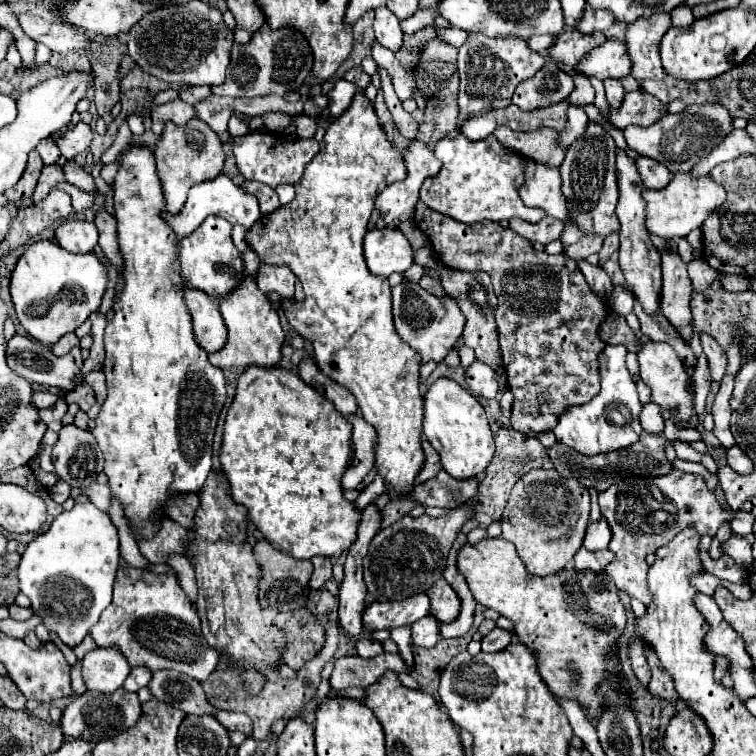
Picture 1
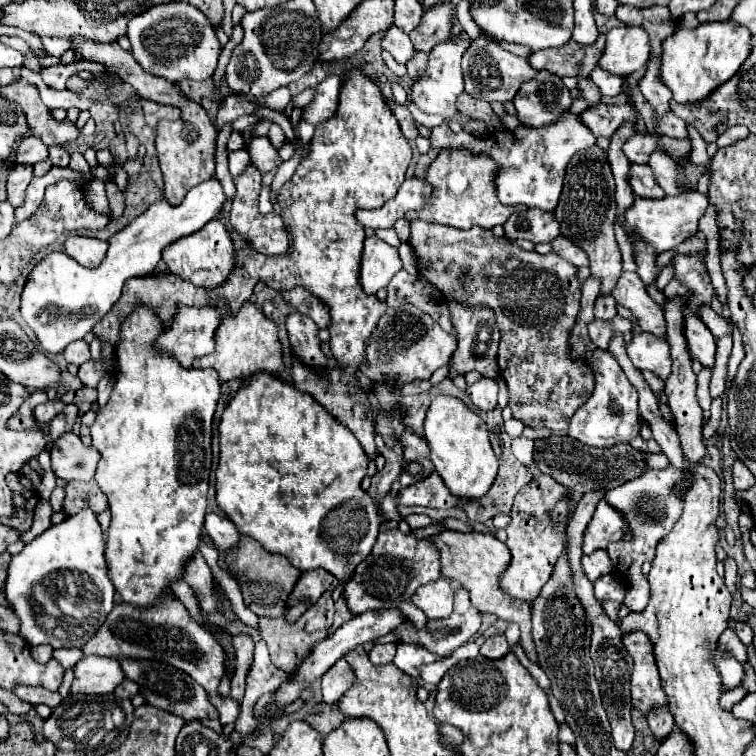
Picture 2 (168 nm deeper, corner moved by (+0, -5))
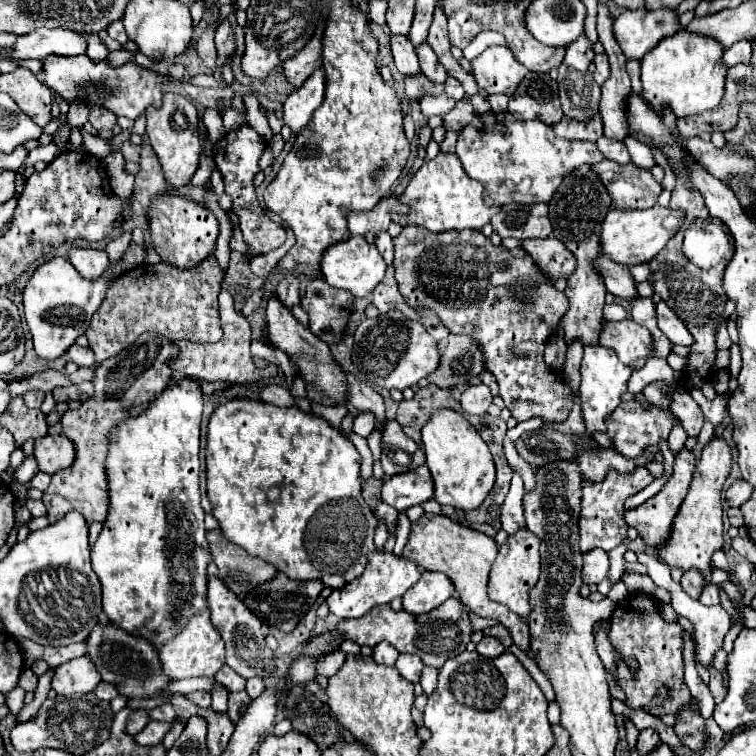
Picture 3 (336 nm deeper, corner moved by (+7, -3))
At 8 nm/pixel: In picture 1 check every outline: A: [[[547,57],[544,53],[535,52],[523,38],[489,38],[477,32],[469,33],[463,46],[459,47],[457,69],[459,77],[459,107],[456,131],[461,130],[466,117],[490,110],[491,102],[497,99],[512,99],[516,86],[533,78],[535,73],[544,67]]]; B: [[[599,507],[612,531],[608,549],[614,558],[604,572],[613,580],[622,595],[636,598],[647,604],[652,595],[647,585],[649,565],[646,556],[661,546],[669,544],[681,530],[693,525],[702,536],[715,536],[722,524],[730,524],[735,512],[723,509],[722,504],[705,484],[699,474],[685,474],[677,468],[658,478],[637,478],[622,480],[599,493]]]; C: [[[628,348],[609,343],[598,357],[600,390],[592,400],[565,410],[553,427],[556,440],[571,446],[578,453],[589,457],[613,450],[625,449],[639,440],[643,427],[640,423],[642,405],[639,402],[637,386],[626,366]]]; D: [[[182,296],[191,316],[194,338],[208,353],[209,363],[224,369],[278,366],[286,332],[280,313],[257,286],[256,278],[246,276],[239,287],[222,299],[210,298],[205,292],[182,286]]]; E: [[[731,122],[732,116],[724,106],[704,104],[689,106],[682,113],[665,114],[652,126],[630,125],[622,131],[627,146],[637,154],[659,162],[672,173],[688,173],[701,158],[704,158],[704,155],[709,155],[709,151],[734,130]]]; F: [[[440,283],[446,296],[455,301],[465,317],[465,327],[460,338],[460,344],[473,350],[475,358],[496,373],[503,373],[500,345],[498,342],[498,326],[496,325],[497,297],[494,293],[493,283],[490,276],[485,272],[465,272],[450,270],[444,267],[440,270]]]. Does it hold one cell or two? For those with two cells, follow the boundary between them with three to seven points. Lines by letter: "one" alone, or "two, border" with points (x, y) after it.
A: one
B: one
C: one
D: two, border (220, 299), (219, 313), (226, 328), (226, 339), (217, 351), (208, 353)
E: one
F: one

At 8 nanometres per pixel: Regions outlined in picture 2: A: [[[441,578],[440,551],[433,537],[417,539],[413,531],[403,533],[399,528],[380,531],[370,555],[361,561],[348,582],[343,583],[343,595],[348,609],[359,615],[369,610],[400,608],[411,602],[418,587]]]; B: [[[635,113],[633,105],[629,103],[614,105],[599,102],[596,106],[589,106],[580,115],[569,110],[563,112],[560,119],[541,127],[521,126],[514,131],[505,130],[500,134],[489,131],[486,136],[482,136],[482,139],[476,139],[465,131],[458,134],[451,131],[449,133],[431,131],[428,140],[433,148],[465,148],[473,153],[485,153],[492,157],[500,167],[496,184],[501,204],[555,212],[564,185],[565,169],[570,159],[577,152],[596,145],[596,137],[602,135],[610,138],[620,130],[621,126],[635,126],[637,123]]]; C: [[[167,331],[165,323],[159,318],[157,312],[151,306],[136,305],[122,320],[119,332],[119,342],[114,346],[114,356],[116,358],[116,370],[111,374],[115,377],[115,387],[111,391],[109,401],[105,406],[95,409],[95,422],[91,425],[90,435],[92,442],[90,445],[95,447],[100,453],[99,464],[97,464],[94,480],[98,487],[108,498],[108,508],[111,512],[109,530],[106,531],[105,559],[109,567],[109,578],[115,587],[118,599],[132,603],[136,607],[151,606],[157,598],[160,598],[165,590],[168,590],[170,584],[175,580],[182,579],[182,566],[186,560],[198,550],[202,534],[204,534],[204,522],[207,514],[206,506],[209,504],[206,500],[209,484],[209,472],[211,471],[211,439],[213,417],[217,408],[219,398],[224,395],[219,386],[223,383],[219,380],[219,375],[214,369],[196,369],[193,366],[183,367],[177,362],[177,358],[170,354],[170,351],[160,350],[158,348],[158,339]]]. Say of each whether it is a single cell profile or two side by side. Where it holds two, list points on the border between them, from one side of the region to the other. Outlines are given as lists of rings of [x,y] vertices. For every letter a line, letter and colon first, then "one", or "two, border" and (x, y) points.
A: one
B: two, border (580, 115), (580, 120), (596, 136)
C: one

